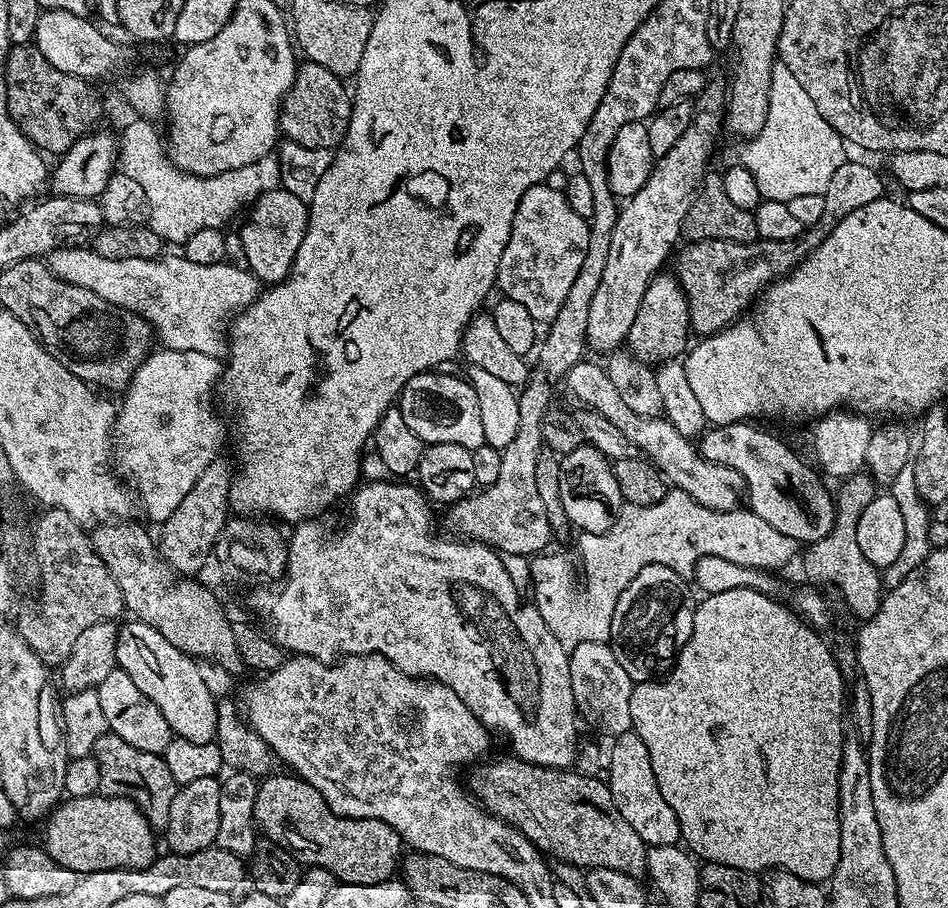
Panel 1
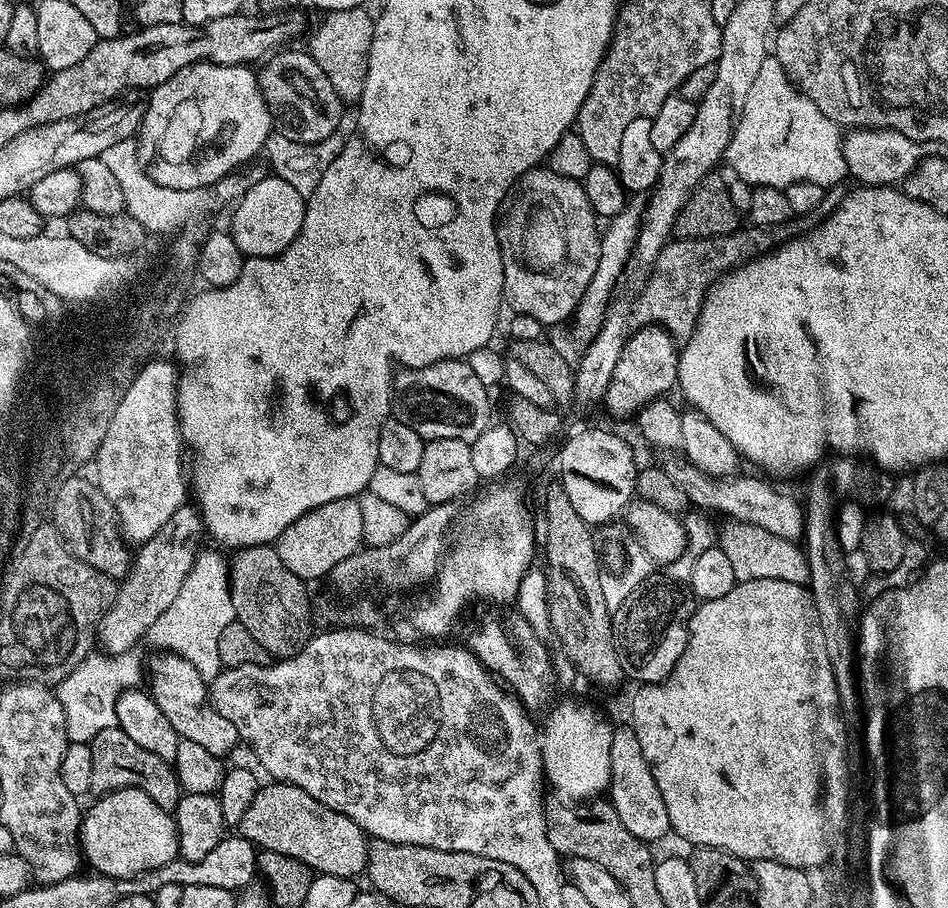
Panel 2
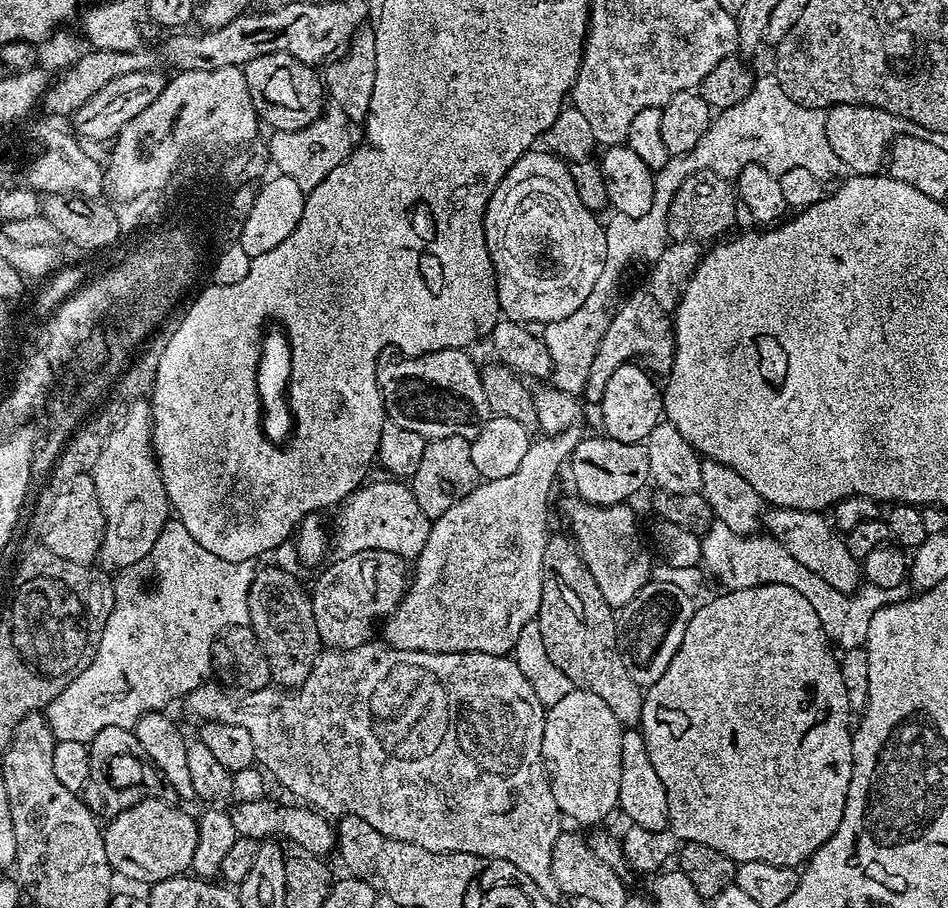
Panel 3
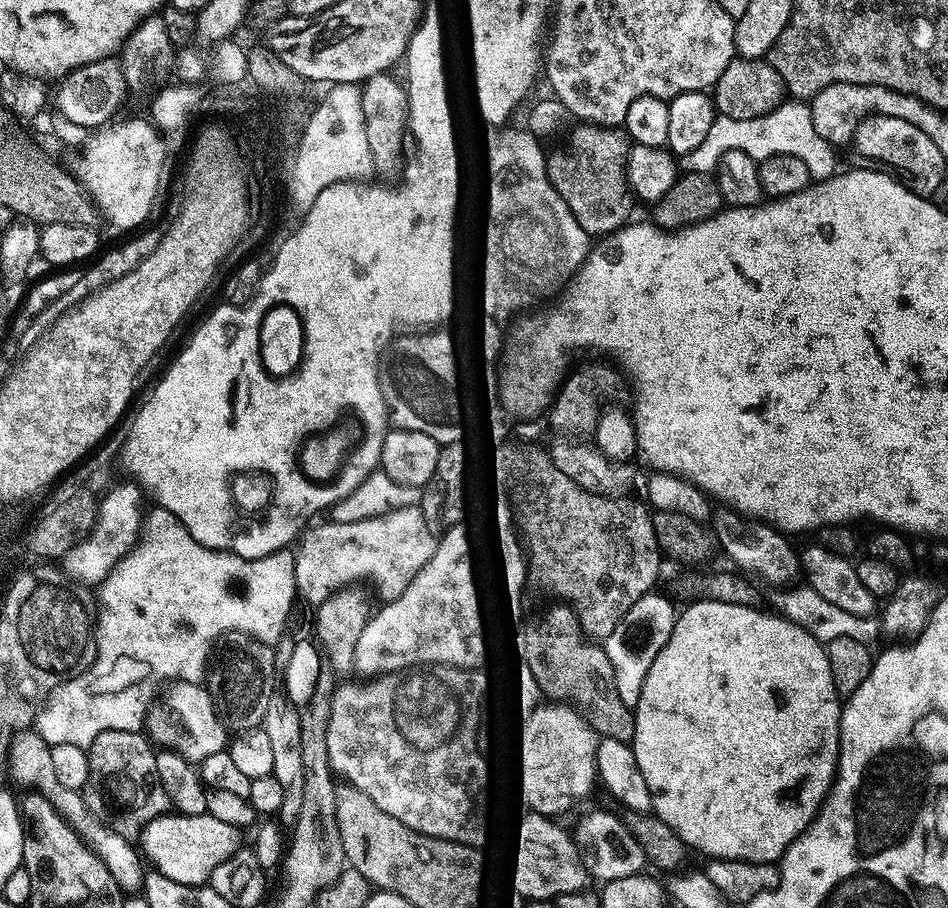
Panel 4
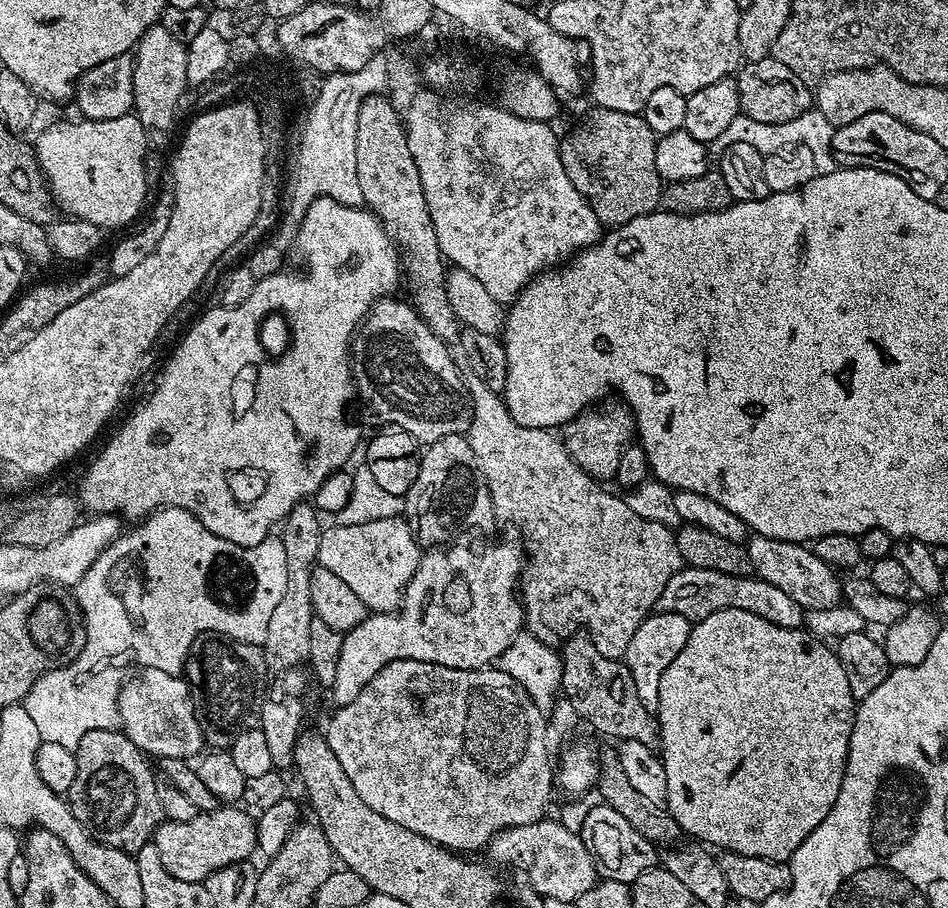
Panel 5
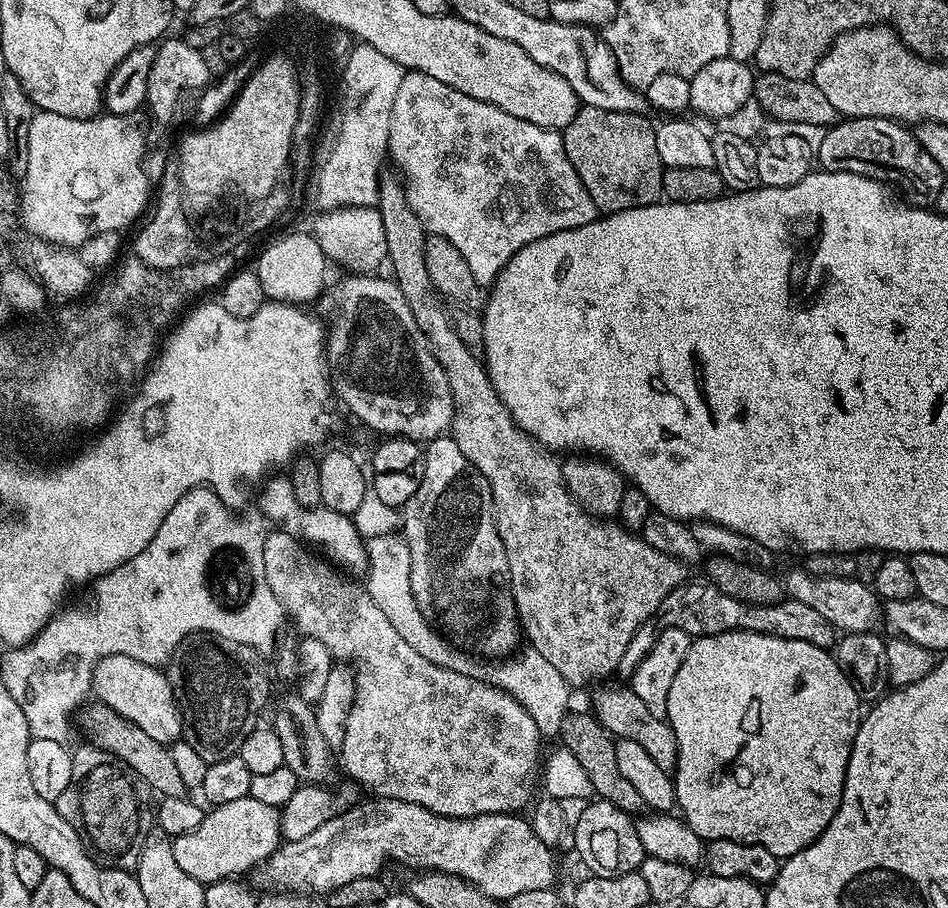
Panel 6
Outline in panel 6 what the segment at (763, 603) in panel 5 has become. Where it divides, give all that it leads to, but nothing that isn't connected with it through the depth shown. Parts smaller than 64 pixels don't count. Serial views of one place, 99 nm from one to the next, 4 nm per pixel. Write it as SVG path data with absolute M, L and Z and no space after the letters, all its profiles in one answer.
M707 578L699 579L685 579L683 584L670 590L670 594L666 594L666 598L662 598L662 606L658 606L658 610L654 610L654 614L650 614L650 618L646 618L646 622L642 622L642 626L638 626L634 638L630 638L630 646L626 646L626 651L622 654L622 662L618 662L616 667L616 672L619 675L624 675L624 678L632 677L638 662L642 662L642 658L646 658L646 654L650 654L650 646L654 646L658 634L662 634L662 630L667 628L686 630L686 634L690 634L693 638L713 636L723 632L754 632L756 634L770 634L774 638L790 638L794 642L810 642L810 646L826 649L831 649L837 643L837 629L833 628L830 622L826 622L826 618L822 618L822 614L818 614L818 610L813 610L802 602L791 598L779 600L776 604L738 602L738 598L730 598L730 594L722 594L722 590L718 590L718 586L711 584Z

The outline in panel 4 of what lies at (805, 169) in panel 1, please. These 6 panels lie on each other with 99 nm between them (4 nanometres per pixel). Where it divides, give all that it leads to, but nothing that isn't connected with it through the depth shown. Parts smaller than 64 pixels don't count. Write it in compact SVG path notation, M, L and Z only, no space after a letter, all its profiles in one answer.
M782 102L774 111L753 120L735 120L717 115L714 126L710 126L710 134L706 134L706 142L683 157L683 171L715 173L715 168L721 167L725 154L734 150L742 150L758 162L769 156L802 158L814 178L827 178L837 171L833 145L825 142L822 134L814 130L811 107L804 102Z

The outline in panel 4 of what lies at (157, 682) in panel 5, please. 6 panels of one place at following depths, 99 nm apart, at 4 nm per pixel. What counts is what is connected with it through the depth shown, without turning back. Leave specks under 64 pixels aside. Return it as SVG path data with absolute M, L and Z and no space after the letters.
M173 683L164 697L157 699L148 709L146 732L157 745L177 752L187 760L199 762L210 754L218 754L222 750L220 739L226 733L226 725L220 719L216 704L203 683Z

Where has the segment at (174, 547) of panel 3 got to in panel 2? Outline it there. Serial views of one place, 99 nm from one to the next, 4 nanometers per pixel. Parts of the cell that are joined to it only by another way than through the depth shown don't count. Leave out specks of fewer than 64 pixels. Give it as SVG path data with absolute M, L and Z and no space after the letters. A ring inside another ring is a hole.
M201 551L196 557L190 574L186 574L186 582L182 582L182 590L178 590L178 598L154 622L150 640L165 653L181 656L202 674L205 682L218 678L222 670L218 654L218 638L222 638L222 630L230 626L236 619L234 603L231 602L231 582L229 580L229 561L216 552ZM90 654L79 664L69 676L60 684L55 685L56 697L62 702L62 710L66 714L66 730L69 741L91 742L102 730L117 727L116 703L121 692L135 689L140 680L140 664L135 660L135 655L110 656L107 654Z

